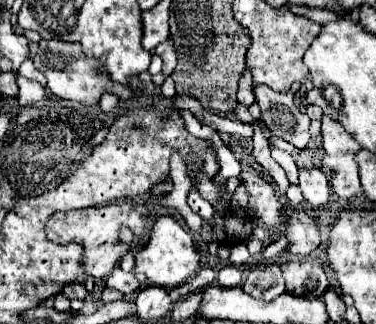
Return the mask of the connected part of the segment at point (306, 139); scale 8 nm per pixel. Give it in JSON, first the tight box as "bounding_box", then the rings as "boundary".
{"bounding_box":[254,86,310,150],"boundary":[[[258,86],[254,90],[254,96],[262,110],[262,122],[278,138],[290,142],[298,150],[304,150],[310,144],[310,134],[308,134],[310,118],[308,114],[298,112],[292,94],[280,94],[268,86]]]}

